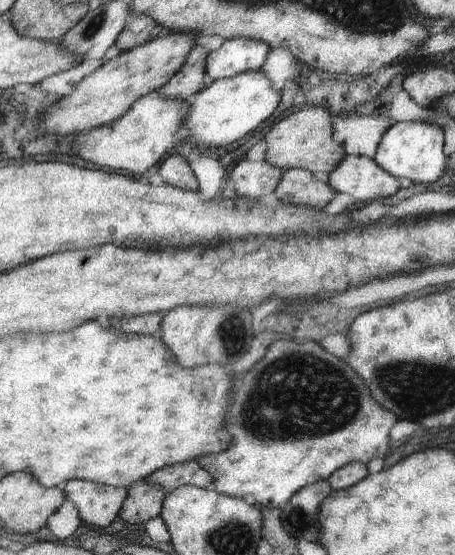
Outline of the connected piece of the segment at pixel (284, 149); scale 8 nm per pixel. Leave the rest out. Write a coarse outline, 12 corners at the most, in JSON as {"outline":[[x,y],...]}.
{"outline":[[325,107],[298,108],[264,135],[264,158],[325,178],[347,156]]}

